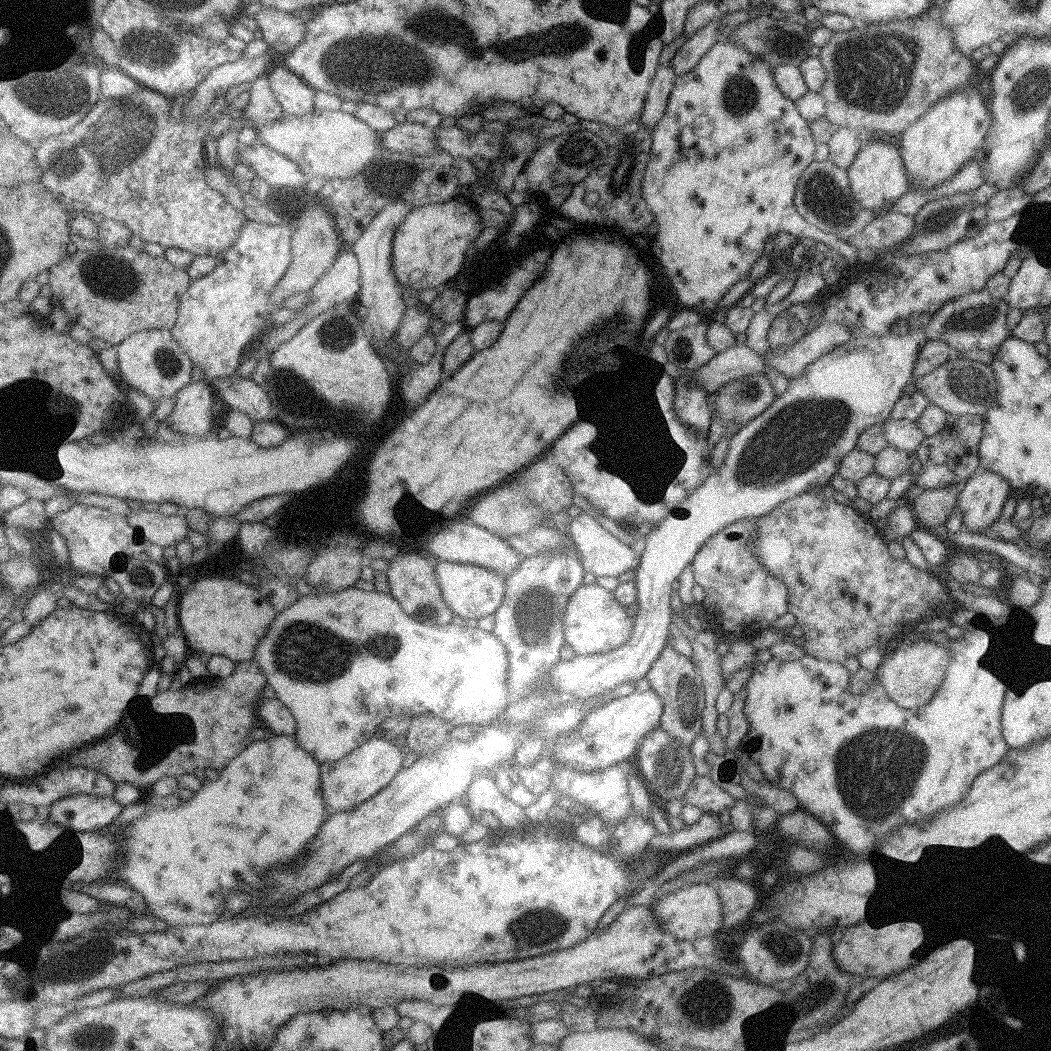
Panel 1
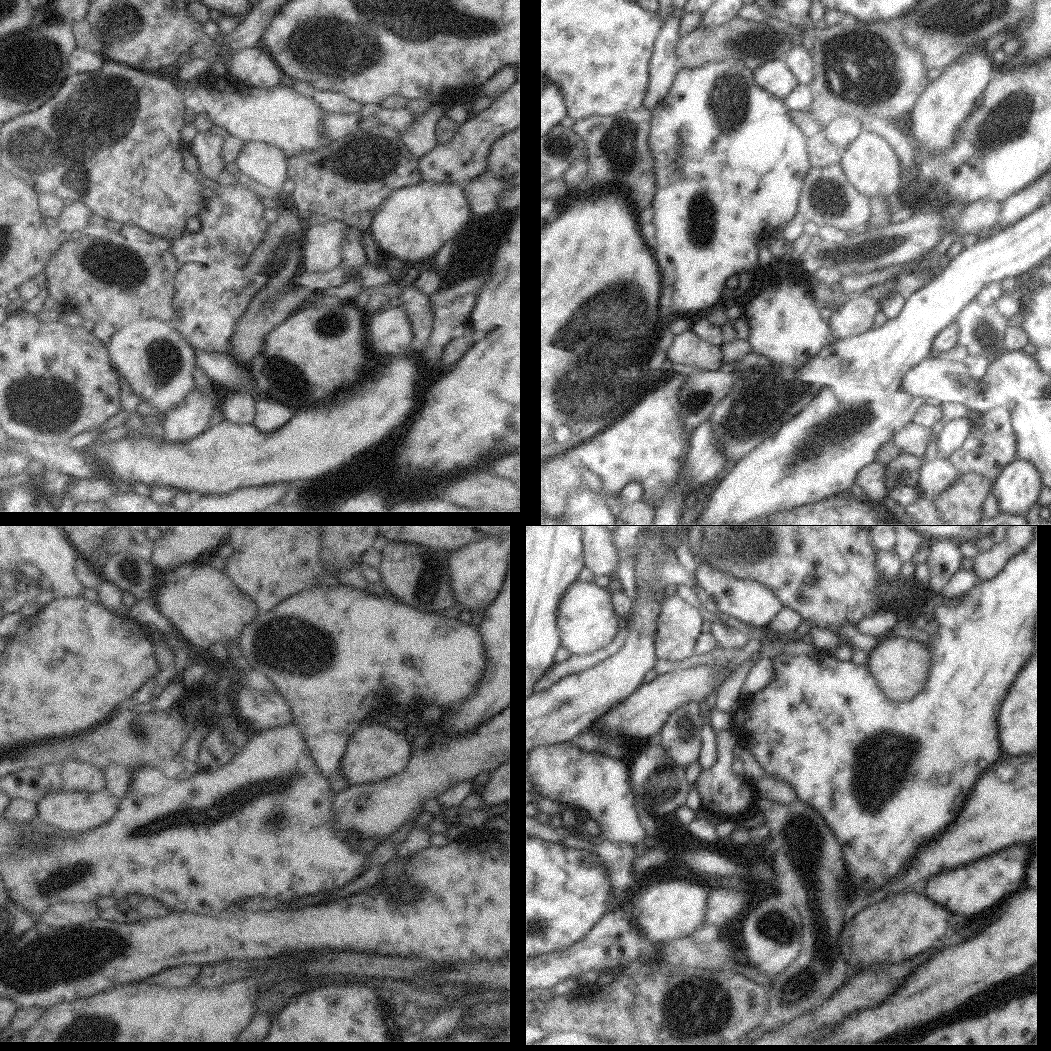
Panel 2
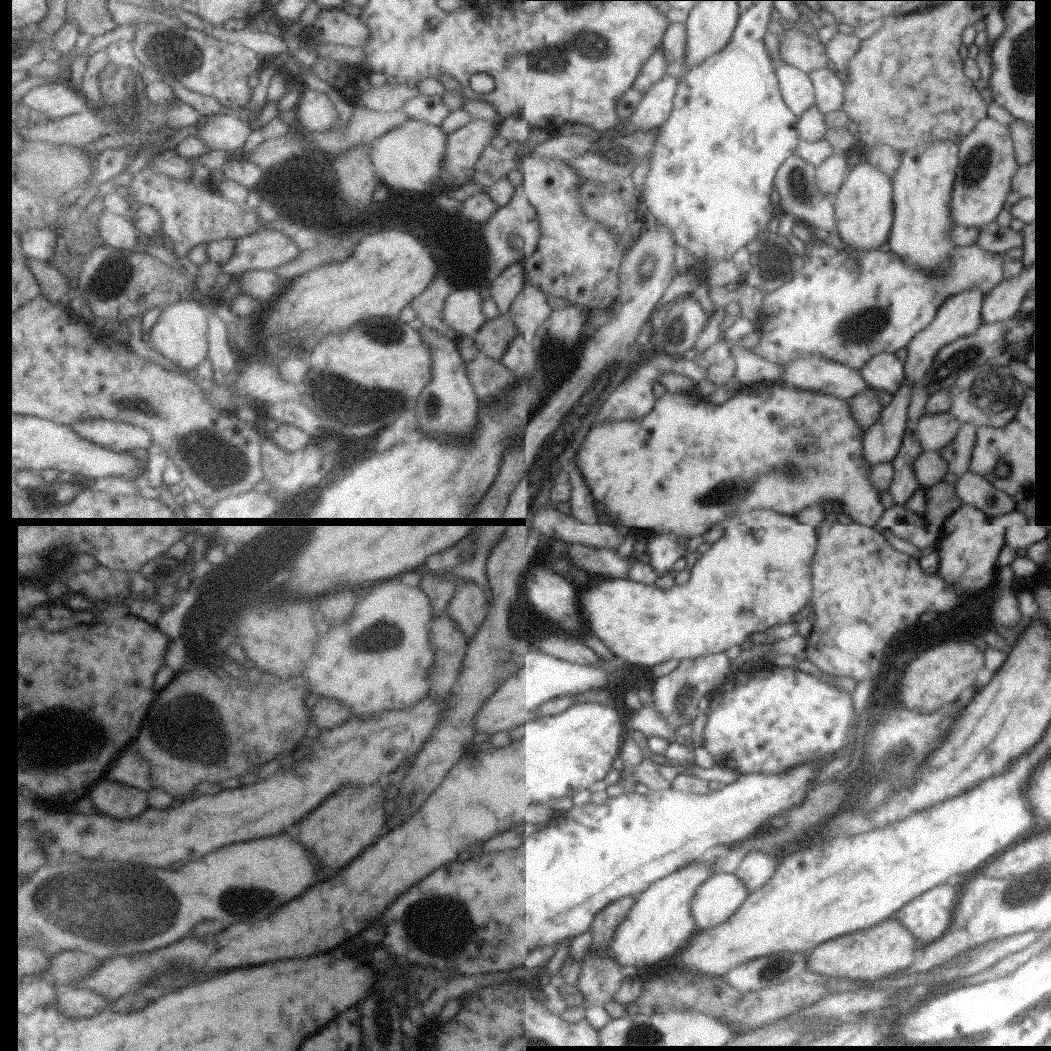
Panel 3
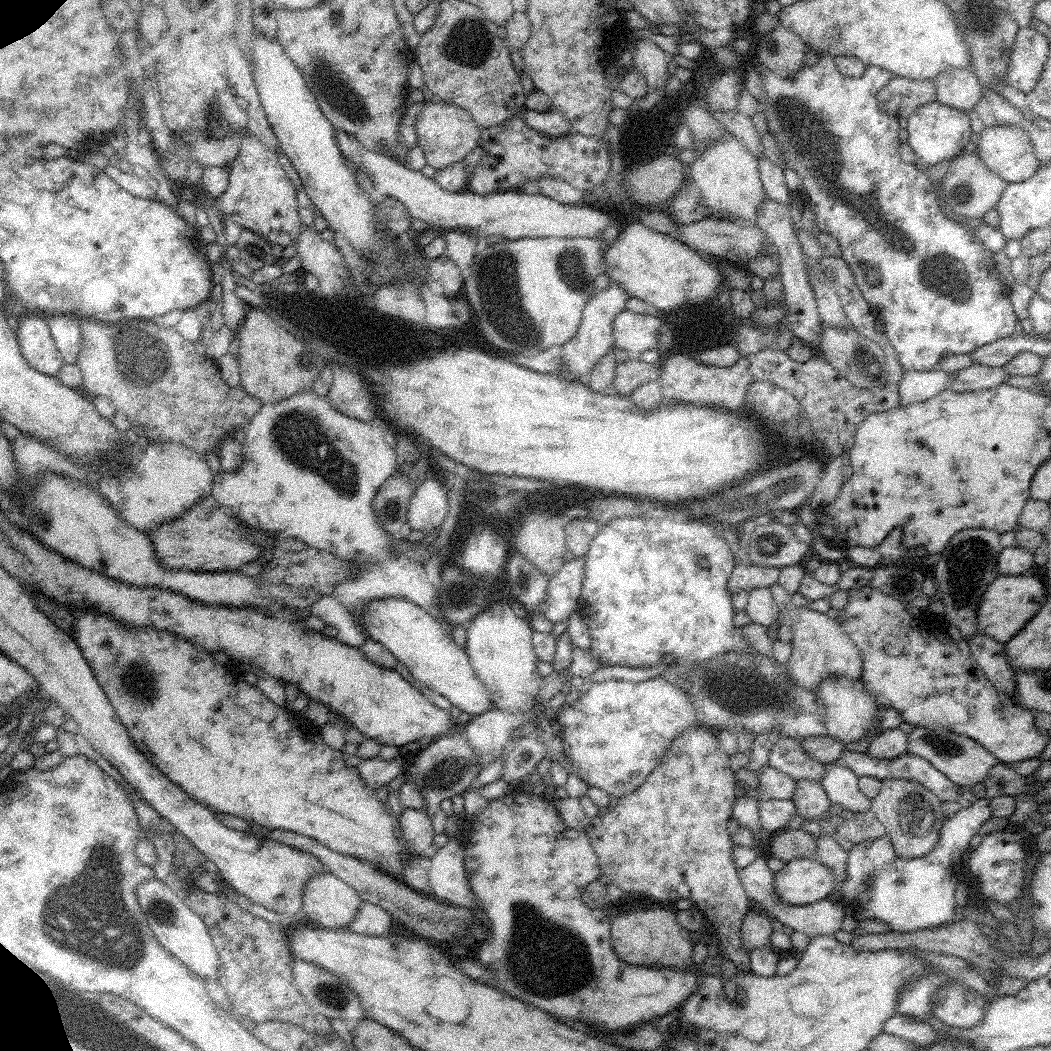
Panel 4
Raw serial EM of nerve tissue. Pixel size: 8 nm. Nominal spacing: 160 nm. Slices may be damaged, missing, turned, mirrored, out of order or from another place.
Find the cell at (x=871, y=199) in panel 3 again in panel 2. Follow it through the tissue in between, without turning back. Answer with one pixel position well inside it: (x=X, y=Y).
(x=869, y=163)

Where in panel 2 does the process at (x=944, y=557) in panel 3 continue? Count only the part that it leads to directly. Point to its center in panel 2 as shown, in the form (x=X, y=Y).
(x=1017, y=487)

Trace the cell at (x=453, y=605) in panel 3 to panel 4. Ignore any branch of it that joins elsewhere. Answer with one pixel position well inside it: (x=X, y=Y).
(x=428, y=510)

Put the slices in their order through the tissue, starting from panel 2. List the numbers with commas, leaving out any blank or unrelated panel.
2, 1, 4, 3

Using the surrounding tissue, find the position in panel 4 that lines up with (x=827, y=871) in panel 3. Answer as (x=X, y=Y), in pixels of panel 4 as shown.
(x=429, y=978)

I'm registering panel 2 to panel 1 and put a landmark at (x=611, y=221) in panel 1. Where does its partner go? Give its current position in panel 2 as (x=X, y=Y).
(x=610, y=218)

